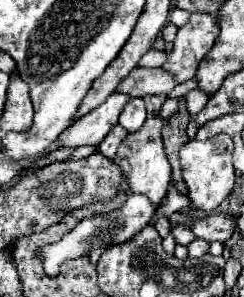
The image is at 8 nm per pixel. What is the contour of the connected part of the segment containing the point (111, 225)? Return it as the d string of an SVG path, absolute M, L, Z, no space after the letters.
M128 194L128 202L118 208L112 210L112 214L104 214L104 216L94 216L88 220L82 220L72 232L68 232L60 242L44 246L42 252L42 260L44 260L44 270L48 276L56 276L58 268L62 262L72 260L72 258L80 258L92 252L94 246L104 246L104 244L112 244L112 242L126 242L128 238L132 238L134 234L138 234L154 216L156 208L150 204L150 200L142 194Z

